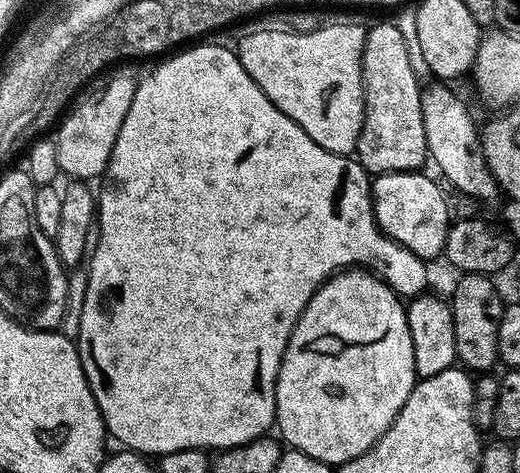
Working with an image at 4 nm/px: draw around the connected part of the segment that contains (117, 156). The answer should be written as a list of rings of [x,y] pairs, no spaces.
[[[204,44],[189,45],[187,48],[165,57],[161,61],[165,61],[161,66],[154,67],[144,79],[141,77],[137,81],[134,101],[130,104],[130,112],[126,112],[126,120],[122,120],[122,132],[118,132],[118,140],[114,140],[114,148],[108,161],[108,169],[106,171],[108,187],[102,192],[99,191],[98,194],[98,225],[100,227],[100,235],[98,236],[98,244],[90,251],[90,261],[87,263],[87,266],[89,266],[86,266],[88,283],[86,284],[86,296],[82,304],[82,328],[80,329],[80,337],[78,339],[78,349],[80,351],[84,375],[92,389],[94,400],[98,404],[100,415],[104,418],[105,431],[111,437],[113,434],[121,442],[119,444],[121,447],[145,456],[159,456],[166,452],[182,452],[186,448],[198,448],[199,450],[209,452],[219,452],[229,450],[235,446],[241,446],[242,444],[250,444],[255,438],[265,437],[273,429],[276,420],[276,381],[278,380],[278,368],[282,364],[282,356],[286,352],[286,344],[290,340],[290,332],[294,332],[294,324],[298,324],[298,316],[302,316],[306,304],[310,304],[310,296],[314,296],[314,292],[318,292],[318,288],[324,281],[331,278],[332,275],[339,274],[345,268],[367,268],[373,274],[379,274],[384,279],[384,283],[404,300],[411,300],[417,294],[425,293],[429,289],[429,263],[425,259],[414,256],[414,252],[410,252],[410,248],[398,244],[393,238],[388,238],[381,232],[380,225],[376,223],[374,208],[372,207],[372,178],[368,171],[360,167],[355,157],[346,154],[335,154],[318,144],[314,144],[314,140],[310,140],[310,136],[306,136],[306,132],[302,127],[294,120],[290,120],[290,116],[283,114],[265,96],[262,88],[258,88],[258,84],[254,84],[254,80],[246,72],[246,68],[242,68],[239,53],[235,49],[227,50],[224,46],[200,45]]]

